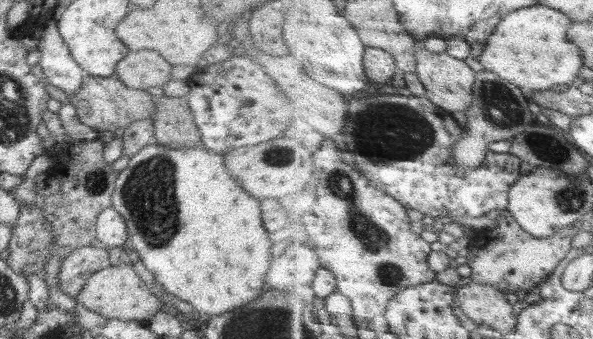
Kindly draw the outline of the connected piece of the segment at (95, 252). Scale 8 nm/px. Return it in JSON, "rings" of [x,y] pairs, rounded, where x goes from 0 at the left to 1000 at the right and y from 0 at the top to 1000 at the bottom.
{"rings":[[[145,726],[126,735],[99,791],[99,853],[121,879],[138,855],[145,826],[159,802],[185,788],[180,732]]]}

